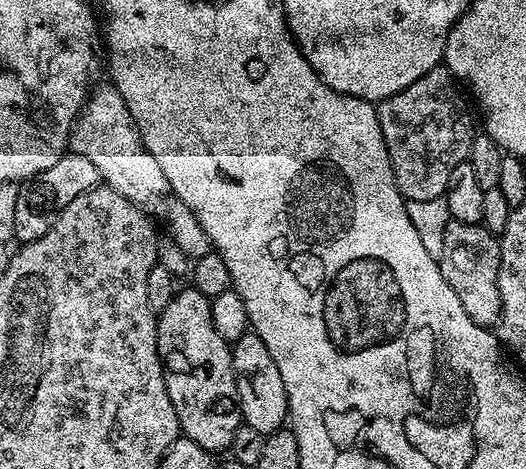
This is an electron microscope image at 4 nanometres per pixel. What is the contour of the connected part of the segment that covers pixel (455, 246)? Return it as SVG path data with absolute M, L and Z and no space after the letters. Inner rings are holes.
M449 221L446 225L446 241L442 241L442 253L438 262L442 277L446 277L446 285L458 293L458 301L462 301L462 309L466 309L470 321L479 327L495 328L502 313L502 293L498 289L499 238L481 224L466 225Z

